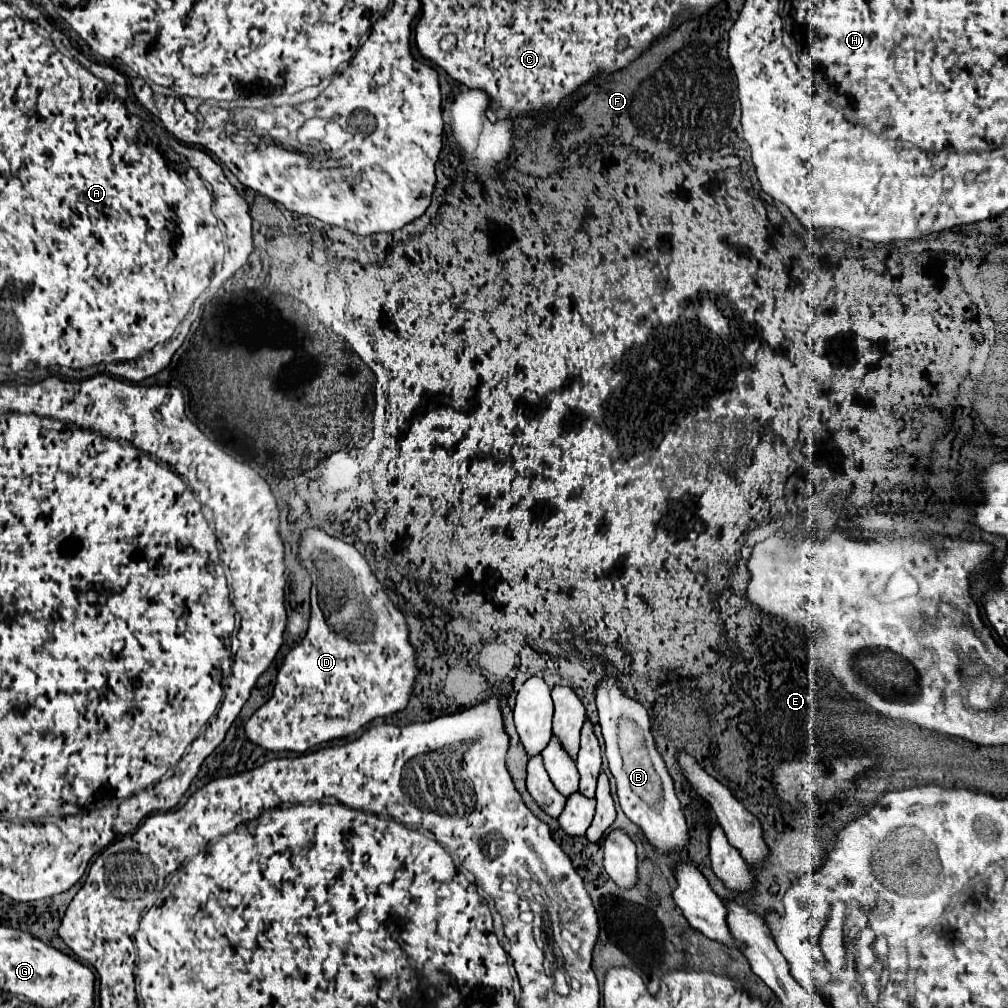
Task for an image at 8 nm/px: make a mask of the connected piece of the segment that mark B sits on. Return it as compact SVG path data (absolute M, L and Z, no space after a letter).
M607 661L607 669L597 683L595 701L605 739L605 755L617 781L617 797L623 813L643 829L645 837L659 851L681 849L689 841L687 825L673 789L673 779L655 745L647 709L643 703L627 697L627 693L621 689L619 669L611 661Z

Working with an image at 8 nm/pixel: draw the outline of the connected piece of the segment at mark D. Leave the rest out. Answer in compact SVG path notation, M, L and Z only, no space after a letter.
M309 527L299 535L297 559L313 579L309 631L303 641L287 653L285 663L277 675L273 697L251 715L245 731L253 743L269 751L303 753L323 741L357 733L375 717L385 717L405 709L417 669L415 651L407 641L407 625L403 613L393 607L389 597L383 593L381 583L373 577L365 557L353 545L327 535L323 529Z

